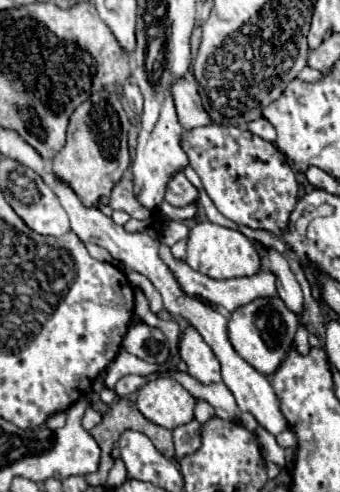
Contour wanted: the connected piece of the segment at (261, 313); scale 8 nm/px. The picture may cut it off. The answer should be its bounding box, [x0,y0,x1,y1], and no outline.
[227,297,299,375]

